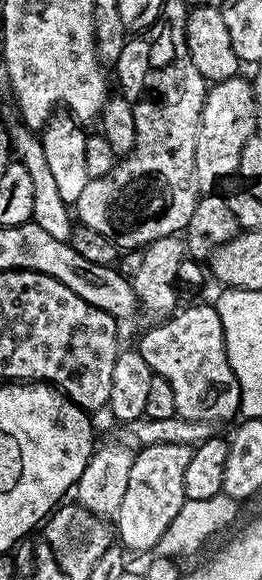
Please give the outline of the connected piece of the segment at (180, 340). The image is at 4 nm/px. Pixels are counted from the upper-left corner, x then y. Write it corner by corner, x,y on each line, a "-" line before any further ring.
211,303
192,304
189,308
181,307
175,314
163,322
151,325
152,329
141,338
138,350
142,358
152,367
153,373
166,382
170,382
170,390
174,390
174,406
176,415
184,420
228,420
240,410
240,387
236,381
234,370
230,366
230,358
226,354
226,338
222,330
222,318
218,318
218,310

